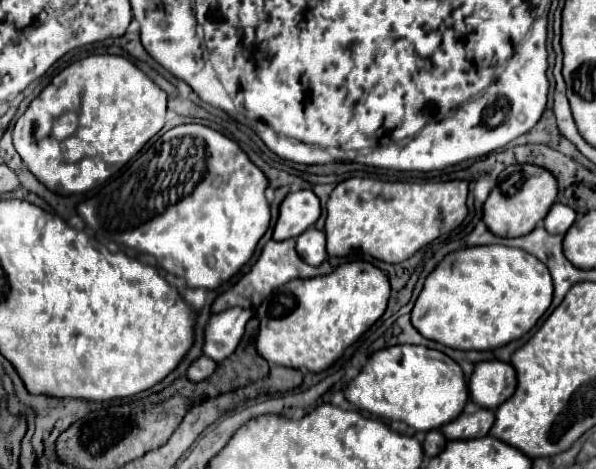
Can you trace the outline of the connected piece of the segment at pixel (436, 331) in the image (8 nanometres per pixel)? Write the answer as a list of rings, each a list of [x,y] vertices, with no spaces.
[[[477,245],[449,253],[425,279],[411,311],[413,327],[427,339],[463,351],[487,351],[523,337],[553,299],[545,263],[523,249]]]

